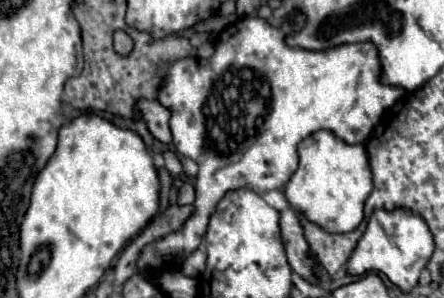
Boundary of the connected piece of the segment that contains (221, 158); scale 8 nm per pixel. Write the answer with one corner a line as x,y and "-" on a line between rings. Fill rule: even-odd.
244,16
222,30
212,58
202,60
188,56
174,62
166,74
164,86
158,92
158,100
162,106
172,110
170,128
176,150
200,166
194,182
194,212
180,230
166,234
162,240
150,242
146,248
142,248
136,260
136,270
144,274
158,274
160,268
180,270
186,256
198,250
202,232
206,232
206,220
210,220
210,212
214,212
218,200
222,200
230,188
254,188
254,192
262,194
282,188
298,166
296,146
316,130
332,130
332,134
346,144
362,144
370,136
384,110
394,106
394,102
404,94
400,88
380,84
378,74
378,50
370,42
344,44
326,52
290,48
280,30
272,28
264,18
258,16

